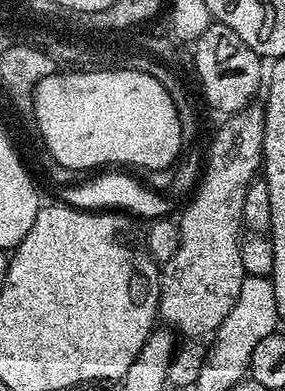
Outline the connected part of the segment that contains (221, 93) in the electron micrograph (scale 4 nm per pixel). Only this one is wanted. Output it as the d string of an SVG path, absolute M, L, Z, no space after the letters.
M214 21L193 44L194 71L198 74L198 83L202 86L202 95L206 103L223 116L234 115L255 102L254 94L259 94L264 83L263 60L228 25Z

